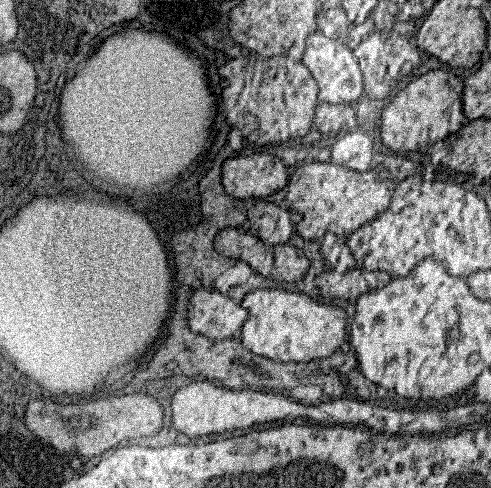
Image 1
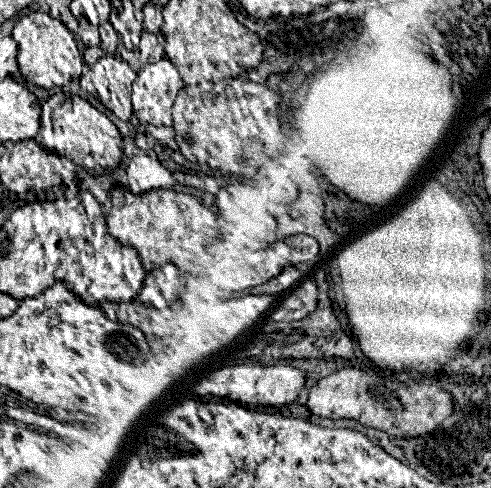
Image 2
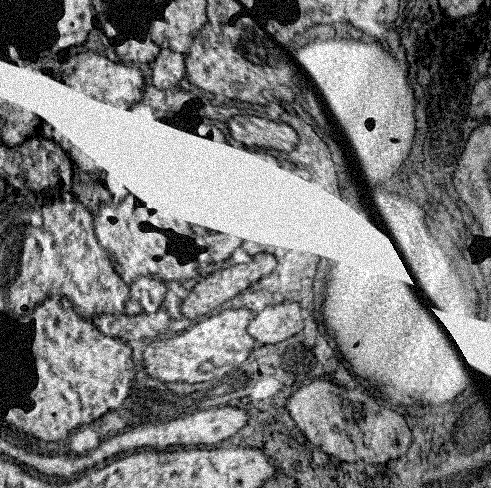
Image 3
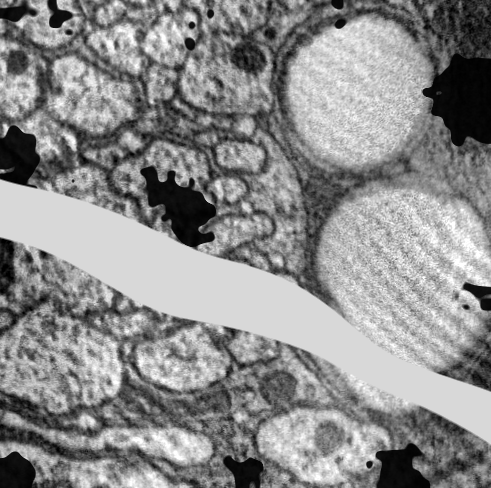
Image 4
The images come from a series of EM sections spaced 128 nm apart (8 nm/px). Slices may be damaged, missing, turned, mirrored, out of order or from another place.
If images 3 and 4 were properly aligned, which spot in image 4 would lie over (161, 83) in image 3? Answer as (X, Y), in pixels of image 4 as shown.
(153, 101)

